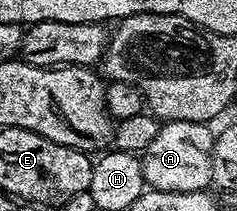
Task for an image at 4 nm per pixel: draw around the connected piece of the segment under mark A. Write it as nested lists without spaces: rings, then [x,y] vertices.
[[[170,121],[161,126],[158,137],[140,155],[144,182],[154,191],[194,193],[208,191],[212,182],[212,150],[216,144],[208,123]]]

